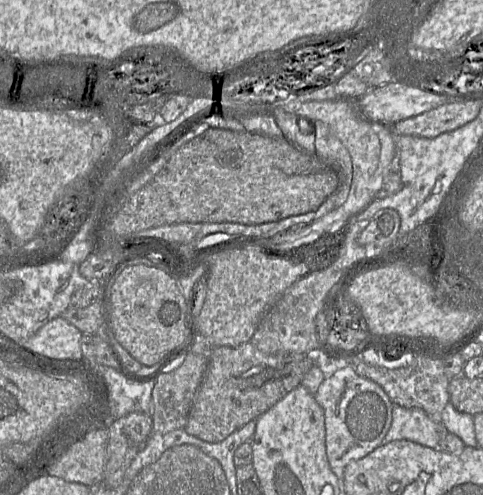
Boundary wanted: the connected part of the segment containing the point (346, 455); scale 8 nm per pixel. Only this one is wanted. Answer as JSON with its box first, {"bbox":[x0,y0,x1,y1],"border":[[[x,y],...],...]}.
{"bbox":[314,367,393,468],"border":[[[352,367],[336,371],[314,394],[325,416],[326,454],[331,468],[344,468],[385,441],[392,422],[393,403],[377,383],[359,376]]]}

